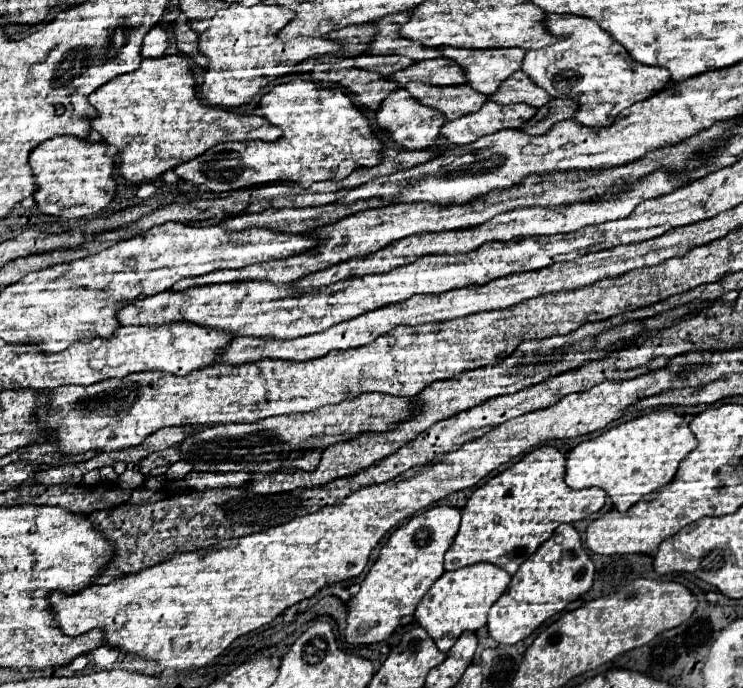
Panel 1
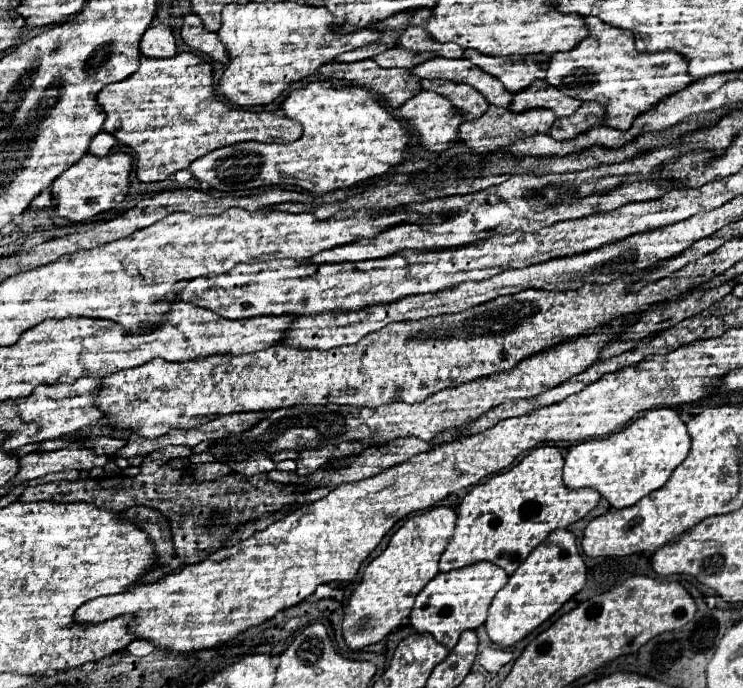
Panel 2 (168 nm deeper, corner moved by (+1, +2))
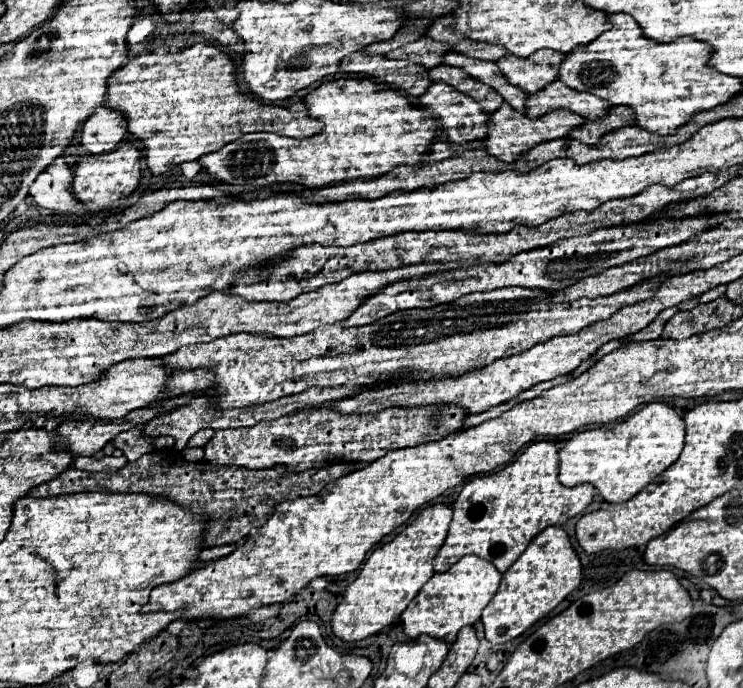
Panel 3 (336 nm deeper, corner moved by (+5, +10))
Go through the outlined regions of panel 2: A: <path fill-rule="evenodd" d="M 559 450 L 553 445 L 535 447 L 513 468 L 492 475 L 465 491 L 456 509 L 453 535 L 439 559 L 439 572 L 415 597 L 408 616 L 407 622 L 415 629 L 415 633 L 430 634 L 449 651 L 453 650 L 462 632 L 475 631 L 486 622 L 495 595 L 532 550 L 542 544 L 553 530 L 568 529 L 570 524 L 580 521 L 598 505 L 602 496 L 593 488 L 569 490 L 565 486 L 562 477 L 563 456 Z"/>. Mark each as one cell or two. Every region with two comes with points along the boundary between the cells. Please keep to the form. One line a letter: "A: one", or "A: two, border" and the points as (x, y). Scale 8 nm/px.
A: two, border (439, 572), (463, 567), (477, 561), (486, 561), (501, 567), (509, 575)

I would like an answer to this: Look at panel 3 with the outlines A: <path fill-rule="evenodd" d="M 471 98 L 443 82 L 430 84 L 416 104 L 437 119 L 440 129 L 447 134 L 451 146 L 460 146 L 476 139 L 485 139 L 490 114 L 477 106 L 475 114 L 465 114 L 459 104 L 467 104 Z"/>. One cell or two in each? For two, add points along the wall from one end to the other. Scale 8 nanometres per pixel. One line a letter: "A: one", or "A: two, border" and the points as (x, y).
A: one

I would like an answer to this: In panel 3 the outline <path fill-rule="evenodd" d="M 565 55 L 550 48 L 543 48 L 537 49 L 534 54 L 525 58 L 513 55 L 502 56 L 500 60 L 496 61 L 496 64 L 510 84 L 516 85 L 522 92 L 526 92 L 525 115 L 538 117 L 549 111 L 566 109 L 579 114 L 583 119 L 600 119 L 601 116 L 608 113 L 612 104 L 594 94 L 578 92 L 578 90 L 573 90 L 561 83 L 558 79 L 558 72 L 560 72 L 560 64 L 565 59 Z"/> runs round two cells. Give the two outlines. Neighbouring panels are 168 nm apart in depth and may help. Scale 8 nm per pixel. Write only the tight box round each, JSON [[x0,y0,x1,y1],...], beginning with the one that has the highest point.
[[496,48,566,95],[524,79,611,120]]

